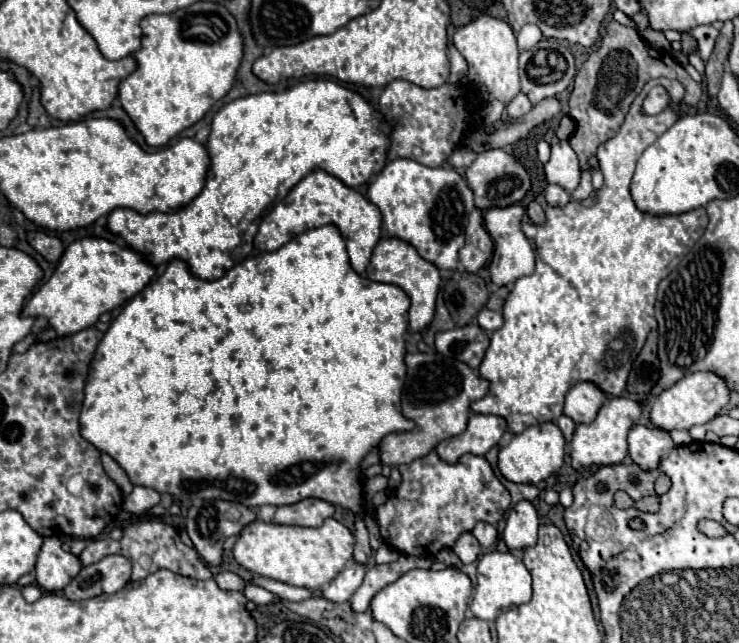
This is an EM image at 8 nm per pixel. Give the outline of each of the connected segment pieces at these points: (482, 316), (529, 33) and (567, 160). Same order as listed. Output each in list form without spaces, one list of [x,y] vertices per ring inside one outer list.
[[[487,307],[481,309],[481,313],[477,315],[477,321],[485,331],[491,331],[491,333],[503,327],[503,315],[499,311],[491,311]]]
[[[523,25],[519,31],[517,31],[517,45],[519,45],[519,51],[525,51],[525,49],[531,49],[533,45],[537,45],[537,41],[541,41],[541,29],[537,25]]]
[[[555,141],[551,145],[551,159],[545,165],[545,177],[549,183],[561,185],[565,191],[573,191],[581,179],[579,157],[571,149],[569,141]]]

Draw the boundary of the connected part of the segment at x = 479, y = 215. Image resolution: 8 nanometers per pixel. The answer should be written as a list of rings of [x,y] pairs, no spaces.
[[[473,209],[473,213],[469,215],[469,225],[465,229],[465,245],[459,251],[459,261],[463,263],[465,271],[477,273],[489,261],[491,253],[493,253],[493,239],[483,227],[483,211]]]

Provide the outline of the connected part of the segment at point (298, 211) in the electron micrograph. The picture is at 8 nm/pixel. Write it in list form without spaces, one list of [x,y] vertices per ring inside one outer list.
[[[321,169],[311,171],[307,177],[303,177],[289,191],[289,195],[285,199],[275,203],[269,209],[269,213],[263,215],[263,219],[259,223],[259,231],[255,235],[255,247],[259,251],[277,251],[279,247],[287,245],[293,237],[297,237],[309,229],[329,225],[329,223],[333,223],[341,231],[341,235],[347,243],[351,265],[363,277],[365,269],[369,265],[373,247],[381,239],[381,213],[361,193],[357,193],[355,189],[351,189],[343,181],[339,181],[335,175],[321,171]]]

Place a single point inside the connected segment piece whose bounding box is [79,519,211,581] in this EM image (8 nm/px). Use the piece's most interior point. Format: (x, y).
(150, 545)

